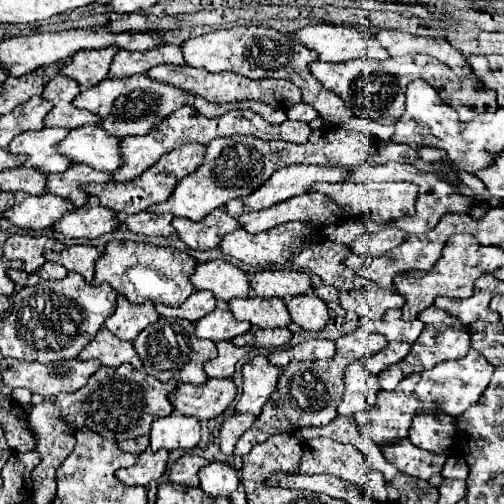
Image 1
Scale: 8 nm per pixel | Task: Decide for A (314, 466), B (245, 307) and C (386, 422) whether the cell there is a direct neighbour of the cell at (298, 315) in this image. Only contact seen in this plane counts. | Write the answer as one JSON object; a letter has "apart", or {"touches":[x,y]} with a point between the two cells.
{"A":"apart","B":{"touches":[288,311]},"C":"apart"}

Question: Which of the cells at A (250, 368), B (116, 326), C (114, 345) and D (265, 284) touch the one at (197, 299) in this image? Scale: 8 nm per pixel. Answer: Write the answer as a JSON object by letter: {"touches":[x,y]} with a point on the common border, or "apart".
{"A":"apart","B":{"touches":[156,310]},"C":"apart","D":"apart"}

